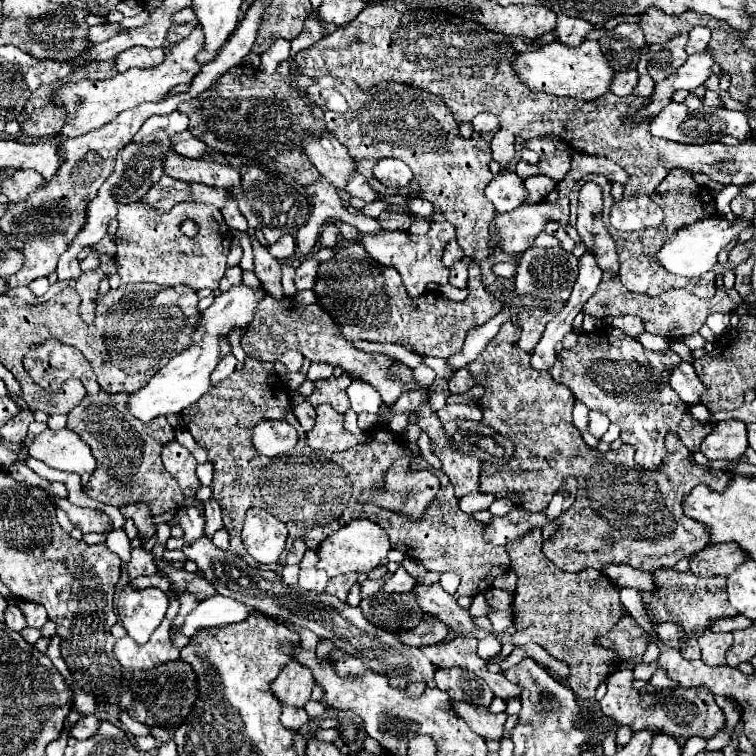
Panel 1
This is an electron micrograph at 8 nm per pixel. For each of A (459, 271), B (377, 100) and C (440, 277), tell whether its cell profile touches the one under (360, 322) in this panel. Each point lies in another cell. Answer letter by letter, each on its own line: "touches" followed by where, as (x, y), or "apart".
A: touches (466, 276)
B: touches (483, 284)
C: touches (390, 267)

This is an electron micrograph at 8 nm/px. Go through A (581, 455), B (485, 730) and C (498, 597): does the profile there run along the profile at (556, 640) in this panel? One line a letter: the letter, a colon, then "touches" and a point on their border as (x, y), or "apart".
A: touches (566, 570)
B: apart
C: touches (511, 601)

